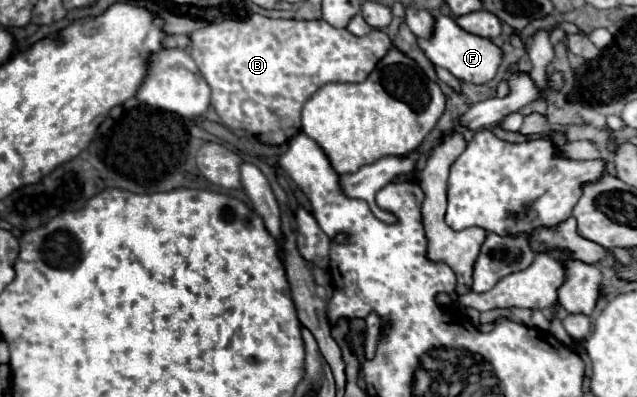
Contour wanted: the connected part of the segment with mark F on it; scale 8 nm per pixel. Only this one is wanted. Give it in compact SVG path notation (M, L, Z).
M438 16L434 20L434 30L430 38L418 38L420 50L430 58L432 64L446 68L452 72L458 80L462 82L472 82L472 84L486 84L496 76L496 70L502 60L500 48L496 48L490 40L480 38L476 34L470 34L462 30L454 18L450 16Z

